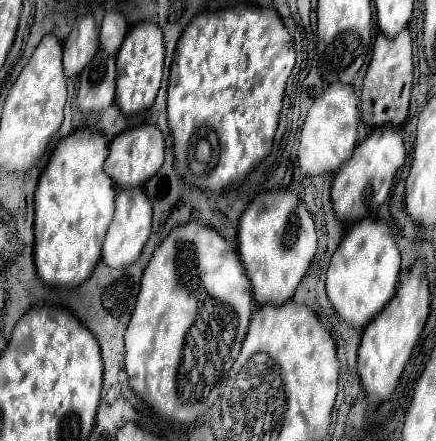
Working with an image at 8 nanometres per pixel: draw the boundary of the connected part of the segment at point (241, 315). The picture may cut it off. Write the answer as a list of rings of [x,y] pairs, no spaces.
[[[198,221],[178,227],[156,247],[144,269],[136,309],[124,335],[126,373],[132,389],[152,405],[158,415],[176,423],[192,423],[212,407],[218,387],[222,387],[222,375],[230,371],[240,353],[252,315],[252,291],[238,253],[220,233]]]

